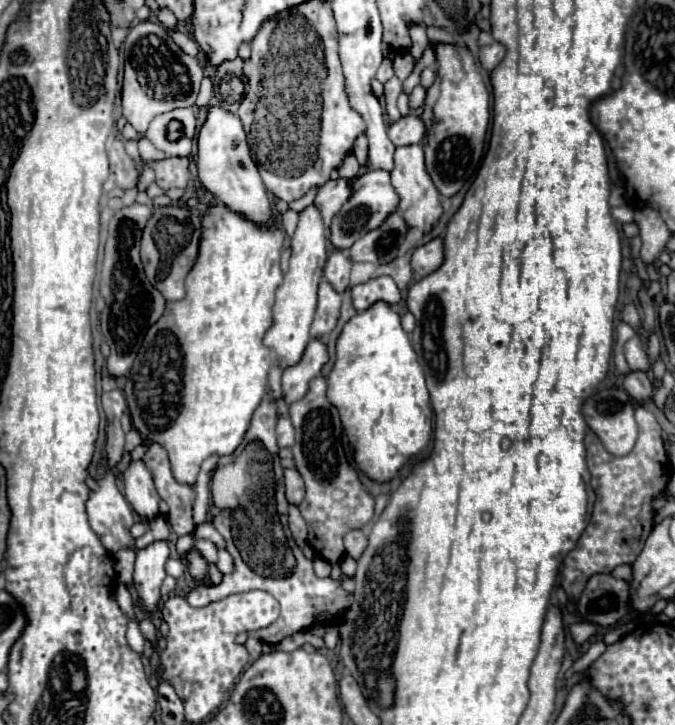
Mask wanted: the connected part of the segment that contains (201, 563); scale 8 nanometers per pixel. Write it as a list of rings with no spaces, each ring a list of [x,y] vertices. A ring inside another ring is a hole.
[[[190,550],[188,556],[186,556],[186,560],[188,560],[188,564],[190,564],[190,572],[192,572],[192,576],[194,576],[196,580],[200,580],[200,578],[206,576],[206,572],[208,572],[208,568],[206,568],[206,560],[204,560],[196,550]]]

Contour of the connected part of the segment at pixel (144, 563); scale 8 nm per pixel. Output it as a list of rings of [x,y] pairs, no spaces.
[[[164,540],[152,542],[148,548],[138,550],[136,570],[134,570],[134,588],[144,604],[148,614],[156,612],[160,606],[160,584],[166,578],[164,564],[168,560],[168,544]]]

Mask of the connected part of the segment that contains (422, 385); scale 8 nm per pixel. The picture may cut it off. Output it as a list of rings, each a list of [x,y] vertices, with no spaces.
[[[376,302],[368,310],[352,316],[344,326],[336,342],[336,362],[328,376],[328,400],[336,406],[344,432],[354,446],[356,466],[374,482],[390,482],[412,456],[428,446],[434,432],[434,412],[424,372],[408,334],[400,326],[398,312],[386,302]]]

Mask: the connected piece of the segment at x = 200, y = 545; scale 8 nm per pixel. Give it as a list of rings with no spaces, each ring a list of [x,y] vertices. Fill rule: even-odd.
[[[196,539],[194,546],[208,562],[216,565],[218,561],[217,548],[211,541]]]

